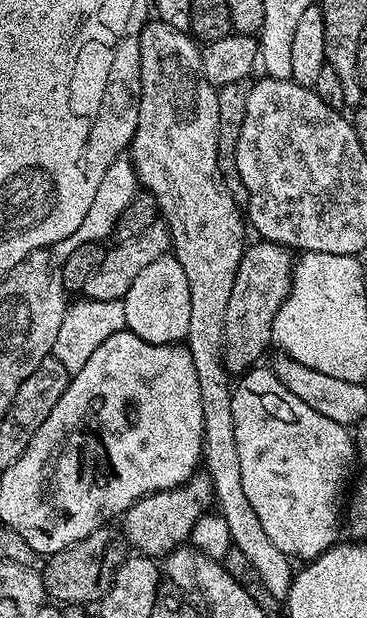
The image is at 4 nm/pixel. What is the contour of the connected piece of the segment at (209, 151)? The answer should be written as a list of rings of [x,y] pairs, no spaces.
[[[157,18],[146,23],[140,34],[140,82],[140,114],[136,134],[130,141],[128,159],[134,164],[139,185],[156,198],[161,219],[170,230],[172,254],[180,266],[184,266],[184,275],[188,277],[188,298],[192,298],[192,310],[184,346],[192,354],[192,366],[196,366],[196,379],[200,382],[200,406],[204,406],[202,464],[214,486],[216,511],[228,522],[233,547],[246,555],[248,562],[252,562],[268,594],[282,602],[289,597],[290,583],[294,581],[296,572],[293,567],[290,569],[291,557],[285,556],[273,544],[272,538],[268,538],[256,510],[252,510],[252,502],[248,502],[248,494],[244,494],[244,482],[240,479],[240,453],[236,450],[236,426],[232,418],[232,376],[226,371],[226,361],[222,359],[224,314],[228,314],[228,298],[232,298],[232,286],[248,244],[248,228],[244,223],[243,209],[232,202],[218,174],[218,94],[202,73],[202,48],[187,33]]]

